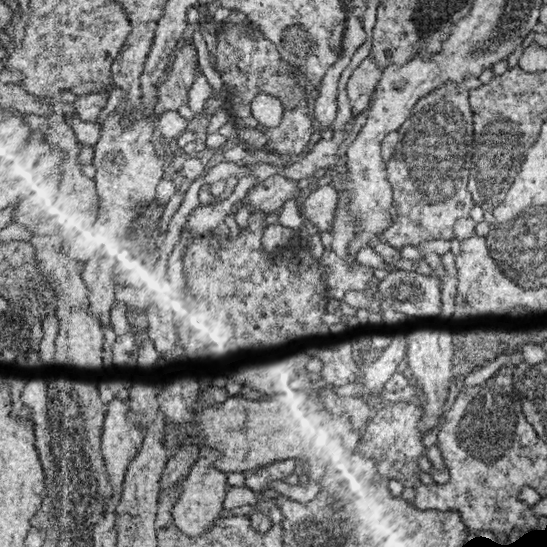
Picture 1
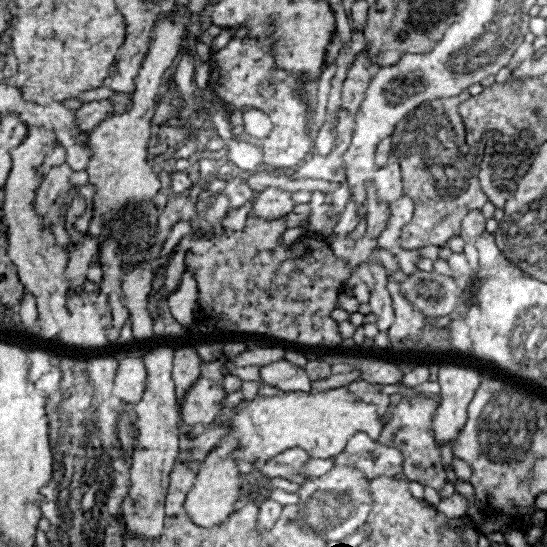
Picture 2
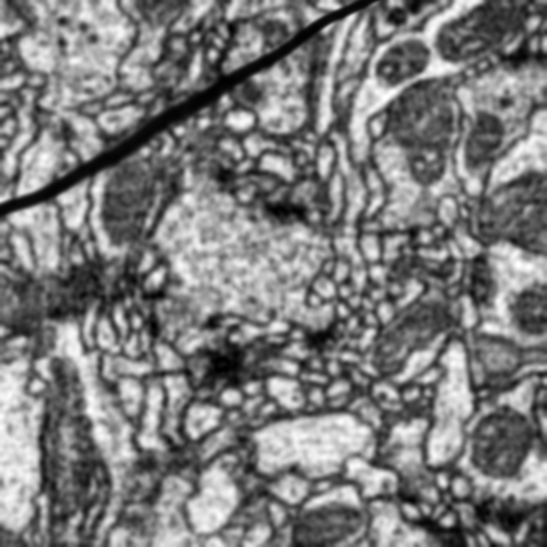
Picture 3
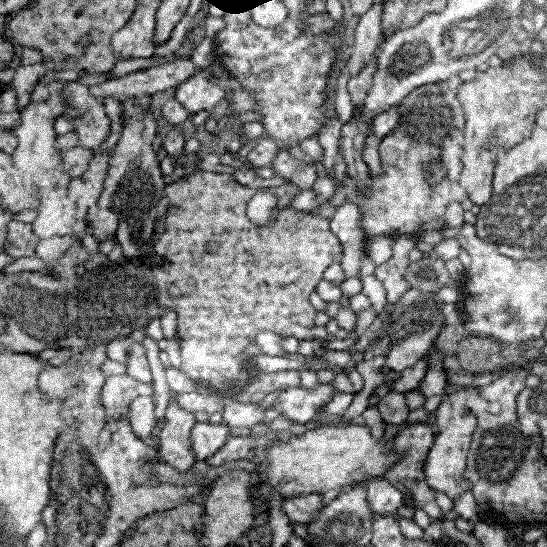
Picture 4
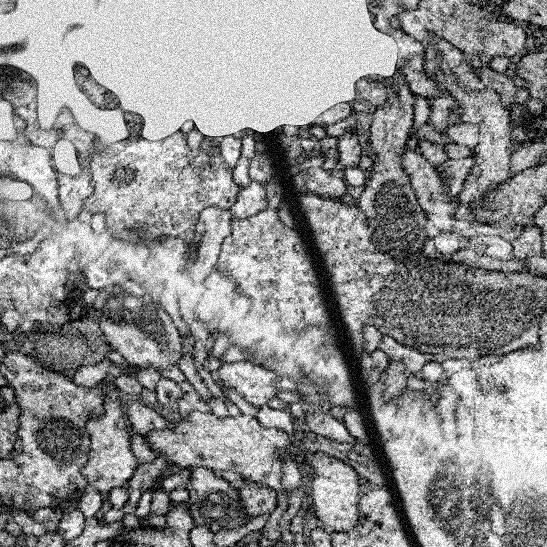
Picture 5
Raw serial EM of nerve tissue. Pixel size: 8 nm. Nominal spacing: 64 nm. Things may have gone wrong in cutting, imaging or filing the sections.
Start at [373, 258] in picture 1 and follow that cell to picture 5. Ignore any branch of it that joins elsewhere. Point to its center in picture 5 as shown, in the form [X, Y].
[171, 253]

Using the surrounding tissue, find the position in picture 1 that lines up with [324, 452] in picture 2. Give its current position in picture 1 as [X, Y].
[315, 469]

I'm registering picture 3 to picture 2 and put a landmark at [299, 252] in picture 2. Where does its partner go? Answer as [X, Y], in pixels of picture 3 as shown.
[271, 229]

